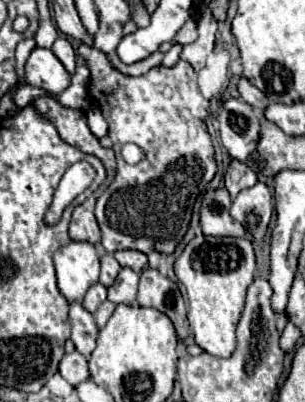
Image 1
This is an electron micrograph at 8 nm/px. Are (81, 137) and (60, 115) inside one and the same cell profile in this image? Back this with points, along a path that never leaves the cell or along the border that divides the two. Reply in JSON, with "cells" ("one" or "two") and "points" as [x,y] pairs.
{"cells":"one","points":[[71,127]]}

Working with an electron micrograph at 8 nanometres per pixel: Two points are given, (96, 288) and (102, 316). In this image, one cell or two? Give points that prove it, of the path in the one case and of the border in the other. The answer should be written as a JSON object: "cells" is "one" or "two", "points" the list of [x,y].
{"cells":"two","points":[[93,314],[99,308],[99,305],[101,305],[101,303],[103,303],[103,301],[106,300]]}

